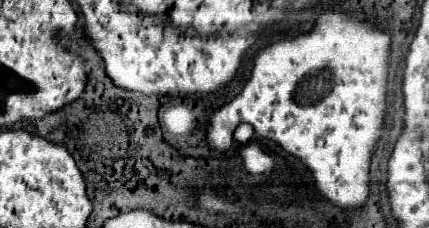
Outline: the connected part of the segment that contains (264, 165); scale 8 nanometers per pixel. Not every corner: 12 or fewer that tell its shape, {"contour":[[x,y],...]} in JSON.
{"contour":[[255,141],[239,151],[243,167],[251,175],[271,173],[275,161]]}

